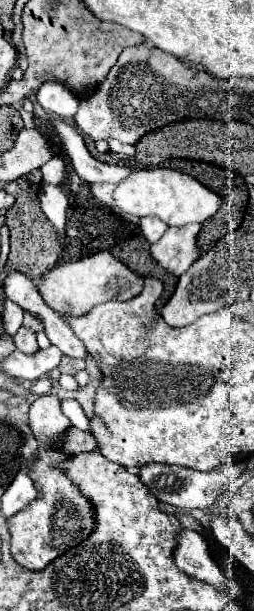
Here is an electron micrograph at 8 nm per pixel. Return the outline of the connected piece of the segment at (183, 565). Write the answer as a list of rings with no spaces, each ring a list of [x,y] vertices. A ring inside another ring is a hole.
[[[183,529],[179,537],[179,545],[173,553],[173,559],[175,559],[175,565],[191,577],[203,579],[215,587],[229,583],[229,577],[225,577],[217,567],[217,563],[213,561],[207,541],[195,531]]]

